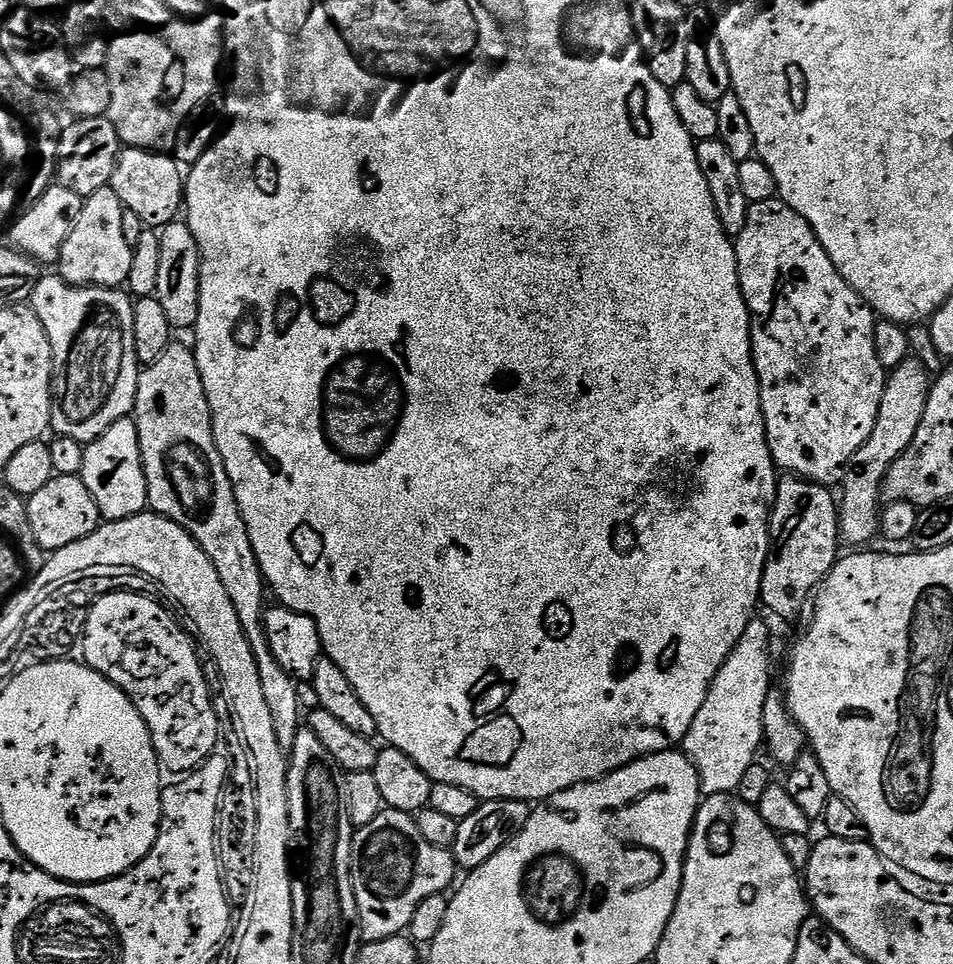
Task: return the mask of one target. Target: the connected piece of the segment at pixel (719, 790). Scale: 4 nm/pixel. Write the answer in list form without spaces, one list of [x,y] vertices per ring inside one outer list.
[[[753,618],[746,634],[738,640],[738,646],[726,658],[722,670],[714,678],[710,690],[706,694],[706,702],[702,710],[698,710],[694,718],[694,726],[686,734],[682,751],[685,756],[692,759],[693,766],[700,775],[700,790],[705,797],[727,796],[735,793],[738,782],[750,770],[752,764],[757,763],[759,752],[762,752],[764,731],[762,730],[762,710],[766,706],[766,698],[773,691],[772,676],[768,671],[772,668],[772,644],[768,641],[768,628],[760,621]]]

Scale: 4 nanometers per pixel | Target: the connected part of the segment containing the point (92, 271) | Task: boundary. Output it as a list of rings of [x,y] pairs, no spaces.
[[[111,186],[98,190],[85,199],[82,214],[78,214],[78,222],[72,227],[70,238],[66,238],[66,242],[62,246],[62,254],[58,261],[60,279],[65,280],[67,284],[77,286],[120,288],[127,285],[133,248],[126,243],[126,237],[122,231],[122,218],[125,211],[123,202],[118,198],[118,194],[114,194]]]

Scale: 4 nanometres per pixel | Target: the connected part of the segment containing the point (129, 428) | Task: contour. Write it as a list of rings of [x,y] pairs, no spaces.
[[[125,418],[114,422],[106,434],[85,447],[79,477],[86,482],[86,490],[94,494],[94,502],[98,502],[98,510],[105,521],[115,522],[139,516],[148,508],[146,474],[142,466],[138,426],[134,419]]]

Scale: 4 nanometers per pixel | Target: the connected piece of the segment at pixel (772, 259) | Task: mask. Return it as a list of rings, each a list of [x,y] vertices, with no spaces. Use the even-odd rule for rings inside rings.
[[[777,198],[770,202],[749,204],[746,230],[742,230],[742,234],[735,237],[734,243],[740,289],[752,319],[752,361],[760,383],[760,405],[764,415],[766,438],[770,446],[772,461],[781,473],[798,476],[802,480],[812,480],[816,484],[825,486],[839,485],[844,479],[845,467],[852,461],[854,454],[866,442],[866,438],[870,438],[870,434],[874,430],[878,418],[878,406],[882,402],[882,394],[884,393],[886,369],[878,362],[878,354],[874,354],[874,330],[877,325],[874,313],[860,299],[859,294],[840,277],[834,262],[830,262],[826,250],[822,250],[814,230],[806,222],[806,218],[799,216],[783,200]]]

